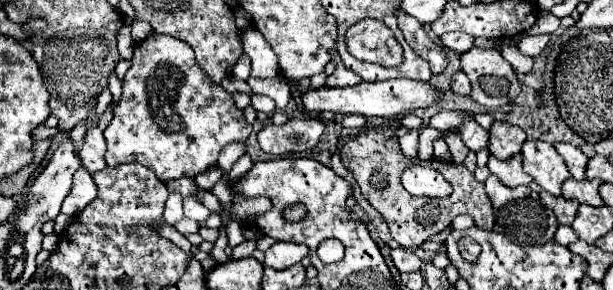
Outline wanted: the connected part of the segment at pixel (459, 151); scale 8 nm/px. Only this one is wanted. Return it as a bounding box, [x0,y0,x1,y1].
[446,133,468,165]

